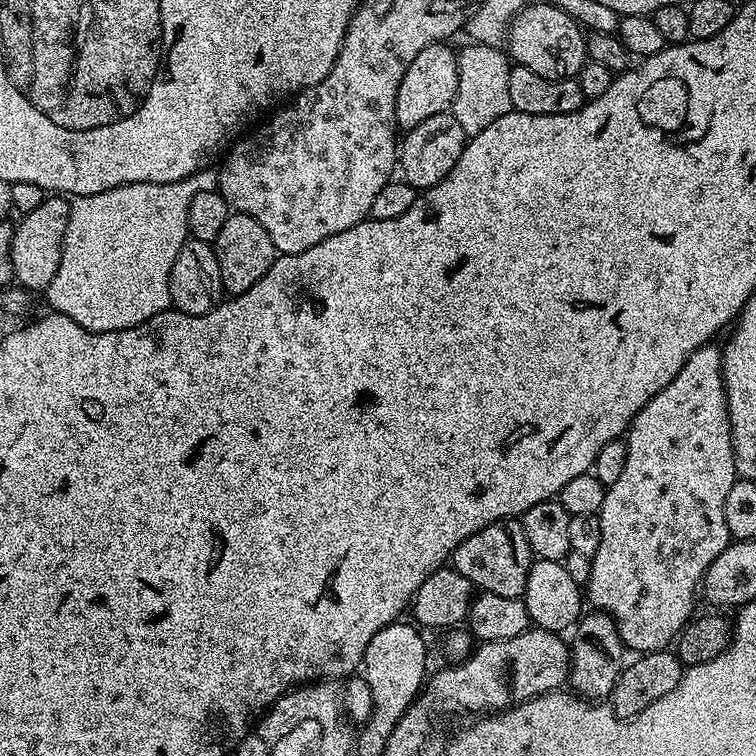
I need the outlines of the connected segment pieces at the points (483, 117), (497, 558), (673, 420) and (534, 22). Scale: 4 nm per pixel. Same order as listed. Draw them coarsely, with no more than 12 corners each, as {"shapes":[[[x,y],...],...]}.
{"shapes":[[[491,44],[459,49],[450,111],[465,137],[513,111],[509,57]],[[519,519],[455,548],[473,589],[521,598],[534,563]],[[719,347],[629,424],[586,600],[667,649],[730,543]],[[551,2],[508,26],[507,55],[542,78],[579,77],[585,29]]]}

